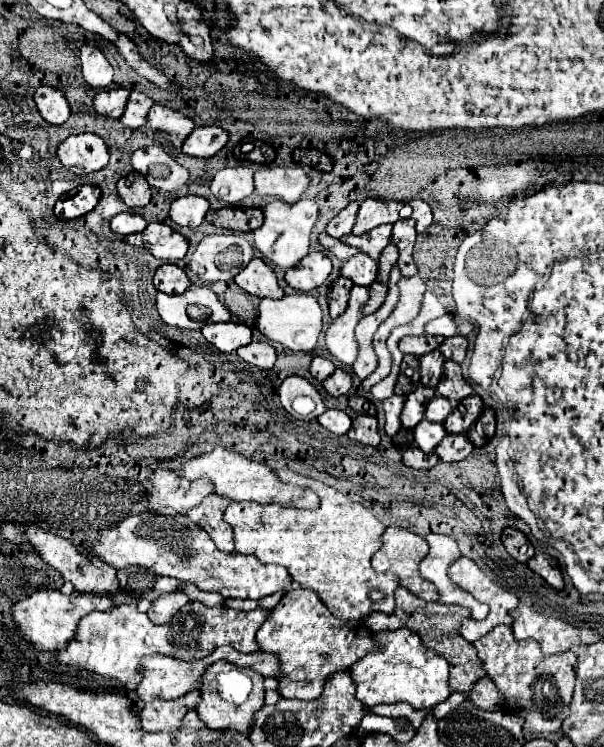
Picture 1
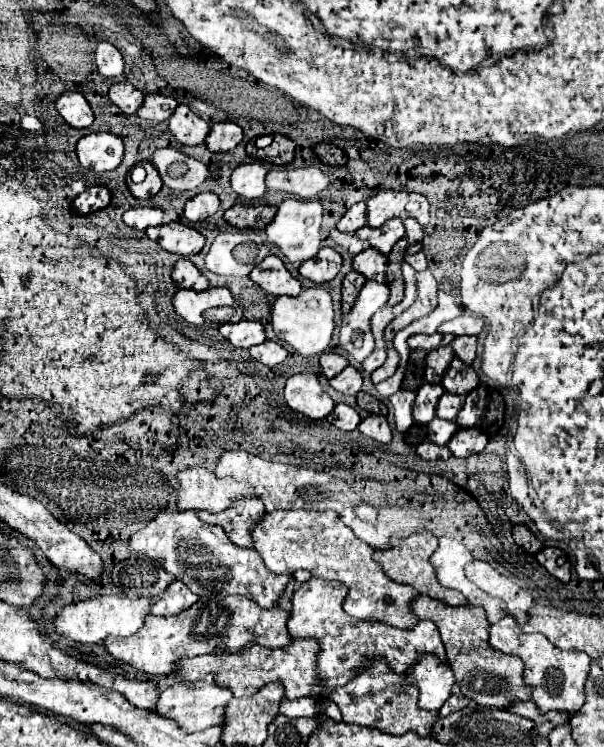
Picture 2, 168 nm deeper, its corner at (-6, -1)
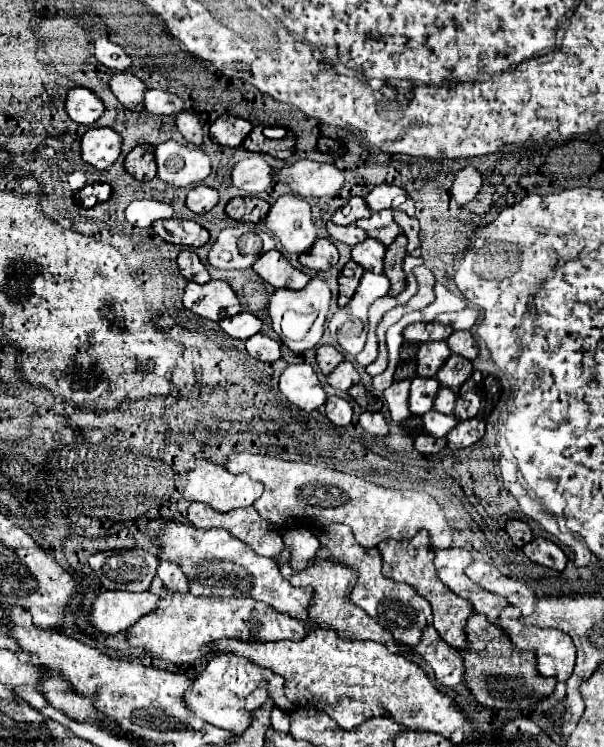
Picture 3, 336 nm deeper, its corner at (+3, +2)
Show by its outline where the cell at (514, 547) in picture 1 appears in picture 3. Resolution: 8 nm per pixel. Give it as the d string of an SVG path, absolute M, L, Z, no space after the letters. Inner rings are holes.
M520 519L508 521L506 523L506 531L508 531L510 539L514 541L514 545L518 545L518 547L522 547L522 545L526 545L526 543L532 541L532 529L530 529L530 525L524 523L524 521L520 521Z

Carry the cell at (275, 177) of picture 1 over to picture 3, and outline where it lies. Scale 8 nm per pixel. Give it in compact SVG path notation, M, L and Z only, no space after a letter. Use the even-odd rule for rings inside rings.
M296 161L276 171L276 179L286 183L294 195L300 197L324 197L340 191L344 175L338 167L316 163L316 161Z

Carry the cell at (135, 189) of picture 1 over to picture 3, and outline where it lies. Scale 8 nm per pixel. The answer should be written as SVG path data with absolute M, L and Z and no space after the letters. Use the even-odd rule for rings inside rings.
M138 145L132 149L124 161L126 173L130 173L136 181L150 181L156 177L156 161L152 145Z

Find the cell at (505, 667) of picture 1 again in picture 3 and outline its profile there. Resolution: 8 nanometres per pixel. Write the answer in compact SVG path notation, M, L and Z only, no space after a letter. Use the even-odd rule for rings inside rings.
M508 605L502 613L500 613L500 621L496 623L496 627L500 627L508 639L512 641L512 645L518 651L532 651L536 655L536 669L542 677L556 677L556 681L568 681L568 677L574 671L574 659L576 659L576 649L572 639L558 631L558 629L540 629L540 627L526 627L520 621L520 611L512 605Z

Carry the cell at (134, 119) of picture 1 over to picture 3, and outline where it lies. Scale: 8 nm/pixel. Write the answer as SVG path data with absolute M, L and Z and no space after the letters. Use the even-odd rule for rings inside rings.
M148 89L144 95L144 109L156 115L174 115L184 109L184 101L162 89Z

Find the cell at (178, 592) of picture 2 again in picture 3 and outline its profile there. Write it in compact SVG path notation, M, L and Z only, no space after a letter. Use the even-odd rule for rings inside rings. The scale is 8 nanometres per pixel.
M160 561L158 565L158 577L162 579L164 587L170 591L170 593L186 593L188 591L188 581L186 581L186 575L182 573L182 569L174 563L166 563L166 561Z

